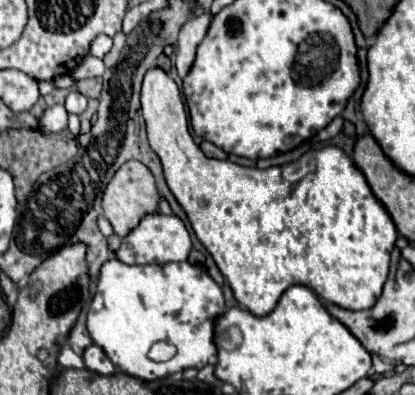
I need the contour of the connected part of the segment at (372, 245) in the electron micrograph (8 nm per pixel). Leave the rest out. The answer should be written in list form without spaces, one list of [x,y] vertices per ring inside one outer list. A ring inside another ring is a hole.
[[[152,67],[146,71],[144,79],[142,79],[142,91],[140,91],[140,103],[142,103],[142,115],[146,119],[146,129],[148,129],[148,141],[150,141],[150,147],[156,151],[156,155],[160,157],[162,161],[162,167],[164,167],[164,175],[166,175],[166,181],[168,181],[168,187],[172,189],[174,197],[178,199],[178,203],[184,207],[190,223],[194,225],[194,233],[196,237],[200,239],[200,243],[208,249],[210,255],[214,255],[214,261],[218,265],[218,269],[222,271],[224,279],[230,283],[232,291],[234,291],[234,297],[238,301],[238,305],[246,307],[250,313],[262,317],[262,315],[268,315],[280,295],[290,287],[290,285],[306,285],[308,289],[312,289],[318,297],[342,307],[342,309],[370,309],[380,293],[382,293],[382,287],[384,287],[384,281],[388,277],[388,267],[390,267],[390,251],[394,249],[394,243],[398,239],[398,231],[396,231],[396,225],[392,221],[392,217],[388,215],[386,207],[376,199],[376,195],[372,193],[364,173],[354,165],[354,161],[340,149],[340,147],[322,147],[322,149],[310,149],[306,151],[298,161],[294,163],[288,163],[284,167],[268,167],[268,169],[258,169],[258,167],[242,167],[242,165],[236,165],[236,163],[230,163],[230,161],[218,161],[218,159],[208,159],[200,147],[194,143],[190,131],[188,131],[188,119],[186,119],[186,111],[184,111],[184,101],[182,101],[182,95],[180,95],[180,89],[178,85],[174,83],[174,79],[160,67]]]

